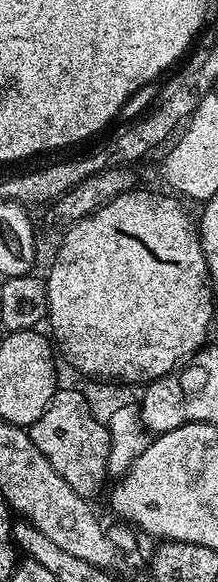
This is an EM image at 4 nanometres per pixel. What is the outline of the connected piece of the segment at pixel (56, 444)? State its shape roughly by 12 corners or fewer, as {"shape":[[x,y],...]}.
{"shape":[[55,389],[28,426],[78,494],[108,477],[110,430],[80,391]]}

